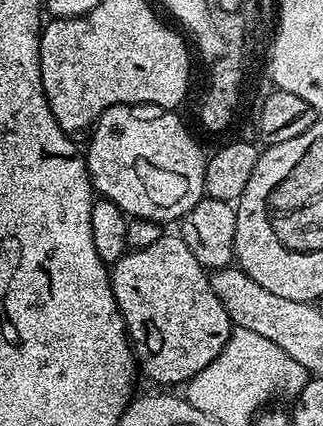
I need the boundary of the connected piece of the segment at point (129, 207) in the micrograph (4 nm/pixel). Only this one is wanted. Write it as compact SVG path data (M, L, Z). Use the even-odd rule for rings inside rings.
M127 106L108 107L100 114L91 128L86 147L88 177L92 180L92 190L99 198L114 201L118 209L133 219L149 219L161 225L183 219L185 213L194 209L194 205L204 194L204 164L206 151L196 144L188 127L176 116L176 113L152 113L149 119L135 119Z

